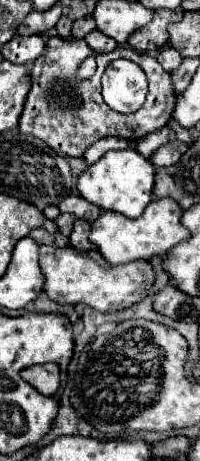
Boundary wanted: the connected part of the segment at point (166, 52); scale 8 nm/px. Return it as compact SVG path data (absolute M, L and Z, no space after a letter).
M164 46L162 52L158 54L158 62L162 64L162 68L164 68L166 72L172 72L172 70L176 70L176 68L182 64L182 56L180 56L178 50L172 50L172 48Z

